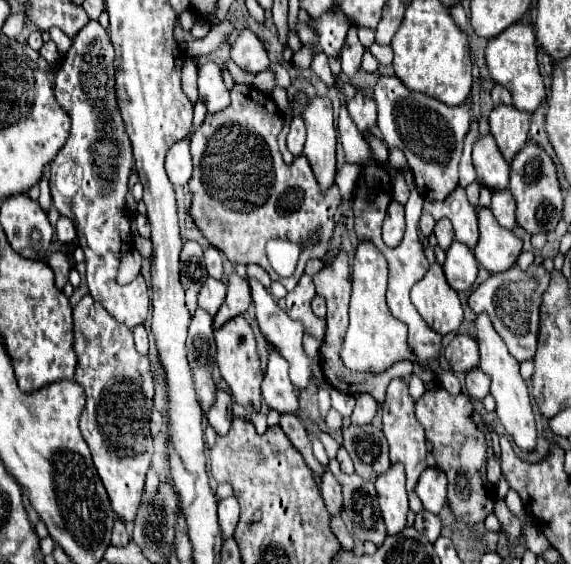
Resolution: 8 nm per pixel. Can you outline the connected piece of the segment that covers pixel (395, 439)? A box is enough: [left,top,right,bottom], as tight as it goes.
[383,379,427,493]

